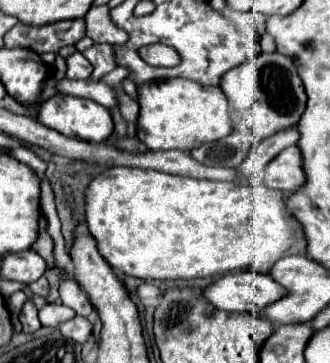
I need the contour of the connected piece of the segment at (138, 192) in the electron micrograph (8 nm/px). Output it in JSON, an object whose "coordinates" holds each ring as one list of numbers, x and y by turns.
{"coordinates":[[116,166,116,168,108,168,104,170,100,176,94,176,84,192,84,220,88,226,90,236,96,240,98,252,102,254,102,258,114,268,114,270,122,270,126,276,134,276,140,280,178,280,178,278,204,278,204,276,214,276,214,274,226,274,230,270,242,270,242,268,260,268,264,262,276,262,278,258,282,258,286,254,286,250,294,244,294,234,290,230,290,224,286,222,285,215,290,214,285,209,286,200,290,196,290,192,282,192,282,190,274,190,268,188,264,182,264,169,260,178,256,180,246,180,246,182,238,182,238,178,234,182,222,182,222,180,198,180,198,178,190,178,190,176,172,176,172,174,164,174,158,170,142,170,142,168,128,168,128,166]]}

